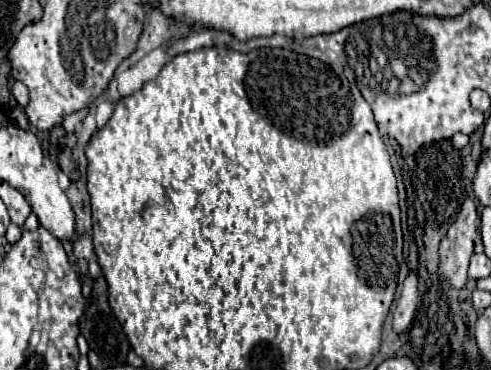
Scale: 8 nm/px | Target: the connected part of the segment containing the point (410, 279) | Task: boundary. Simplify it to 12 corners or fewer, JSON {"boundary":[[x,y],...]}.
{"boundary":[[417,270],[403,282],[393,314],[395,332],[411,326],[417,308]]}

